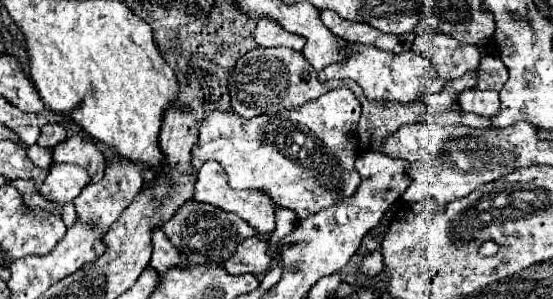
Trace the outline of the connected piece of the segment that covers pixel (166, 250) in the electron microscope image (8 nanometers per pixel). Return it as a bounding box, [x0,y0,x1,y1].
[151,228,183,274]

